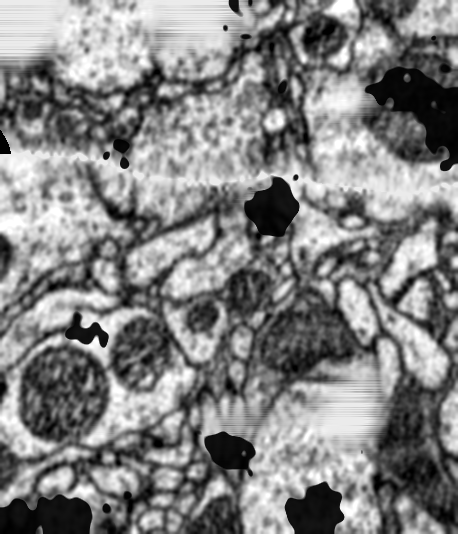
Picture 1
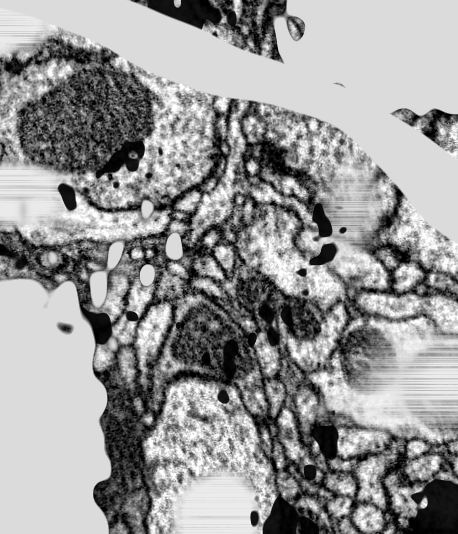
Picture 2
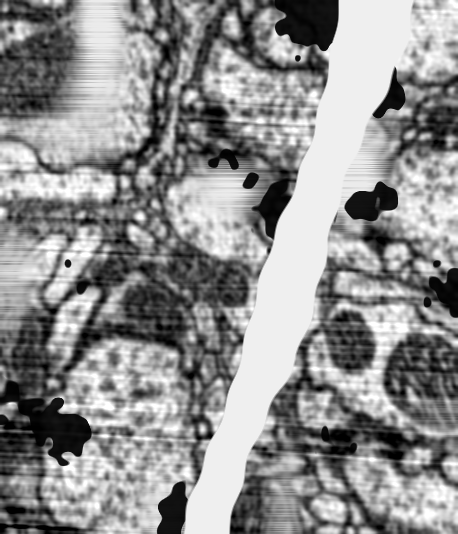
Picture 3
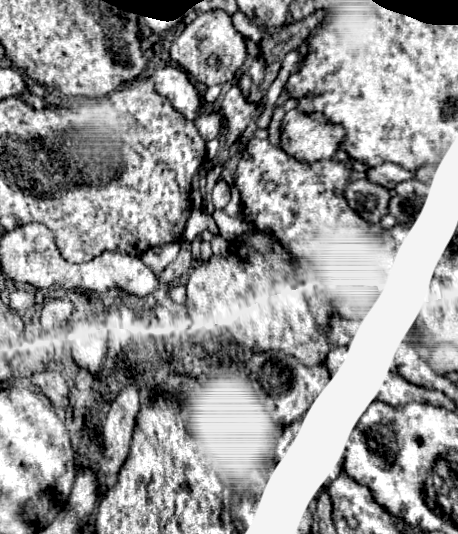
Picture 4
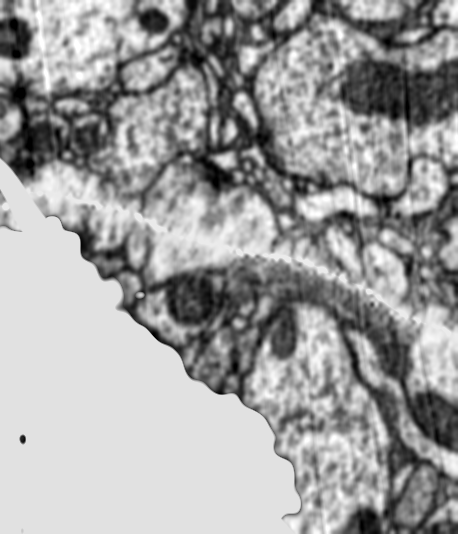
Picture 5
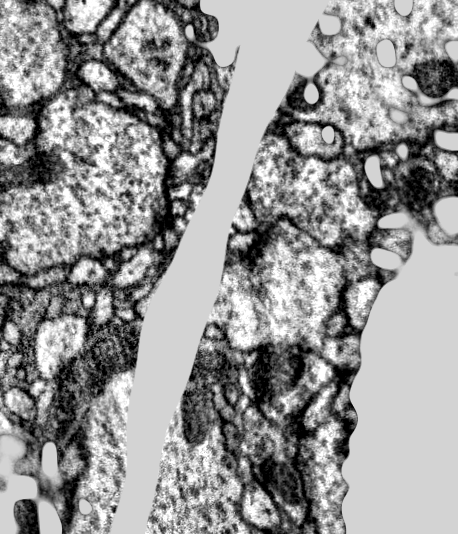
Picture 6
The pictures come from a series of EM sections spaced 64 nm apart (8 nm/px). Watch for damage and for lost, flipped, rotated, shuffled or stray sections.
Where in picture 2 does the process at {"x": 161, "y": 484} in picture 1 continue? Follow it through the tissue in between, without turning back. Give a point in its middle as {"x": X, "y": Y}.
{"x": 344, "y": 483}

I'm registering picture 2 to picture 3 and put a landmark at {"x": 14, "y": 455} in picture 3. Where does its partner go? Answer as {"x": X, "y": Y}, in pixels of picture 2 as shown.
{"x": 115, "y": 492}

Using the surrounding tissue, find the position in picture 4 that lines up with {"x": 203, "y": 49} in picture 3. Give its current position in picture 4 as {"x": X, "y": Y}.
{"x": 238, "y": 142}

